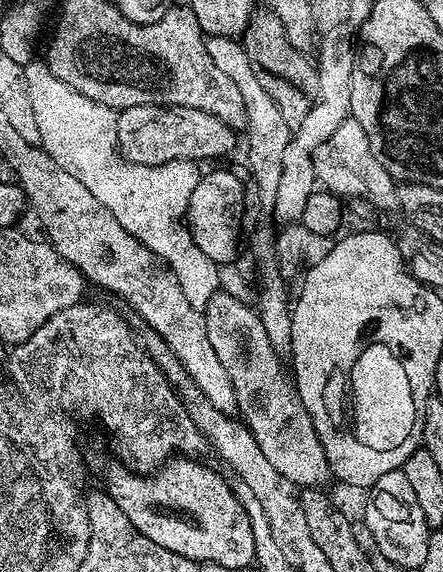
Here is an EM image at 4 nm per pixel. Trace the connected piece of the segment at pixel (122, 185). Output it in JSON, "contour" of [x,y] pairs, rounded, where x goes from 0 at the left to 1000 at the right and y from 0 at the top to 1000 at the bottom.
{"contour":[[[79,101],[56,114],[54,136],[63,143],[63,178],[81,198],[95,264],[106,266],[147,301],[163,304],[163,311],[172,311],[172,318],[181,318],[181,325],[190,325],[190,332],[199,332],[199,339],[208,339],[208,346],[226,353],[226,360],[242,364],[253,381],[262,381],[262,388],[271,388],[271,395],[289,402],[289,409],[334,430],[343,444],[359,448],[381,465],[388,479],[397,479],[397,493],[406,493],[406,507],[415,507],[415,521],[424,521],[438,538],[463,540],[479,514],[494,510],[497,497],[483,477],[490,474],[465,463],[460,437],[451,437],[451,430],[442,430],[442,423],[429,414],[420,386],[433,332],[442,332],[447,323],[449,288],[436,280],[391,280],[352,290],[302,287],[275,271],[266,257],[266,196],[260,191],[226,178],[208,178],[208,171],[190,171],[190,164],[153,150],[153,143],[135,143],[135,136],[126,136],[126,129],[117,129],[117,122],[104,114],[102,103]]]}

